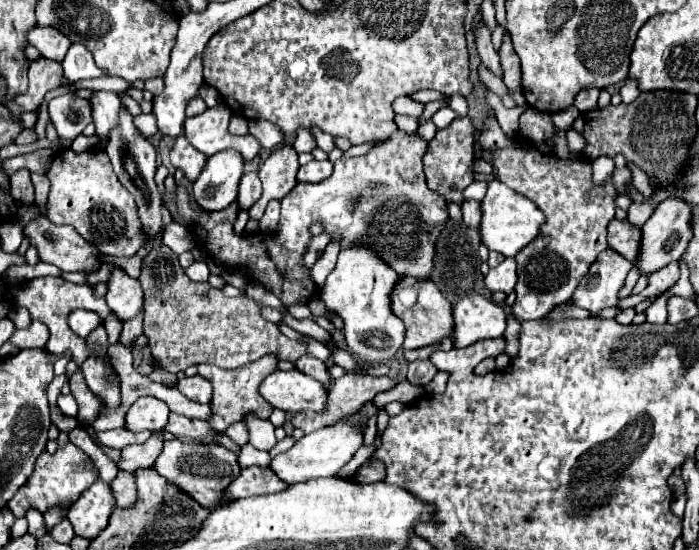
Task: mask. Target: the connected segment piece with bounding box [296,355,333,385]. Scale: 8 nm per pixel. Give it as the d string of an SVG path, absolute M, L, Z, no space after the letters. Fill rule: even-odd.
M310 355L300 357L300 359L296 361L296 369L300 369L302 373L314 377L316 381L319 381L323 385L333 381L330 373L328 373L328 369L326 369L326 365L324 365L322 361L310 357Z

